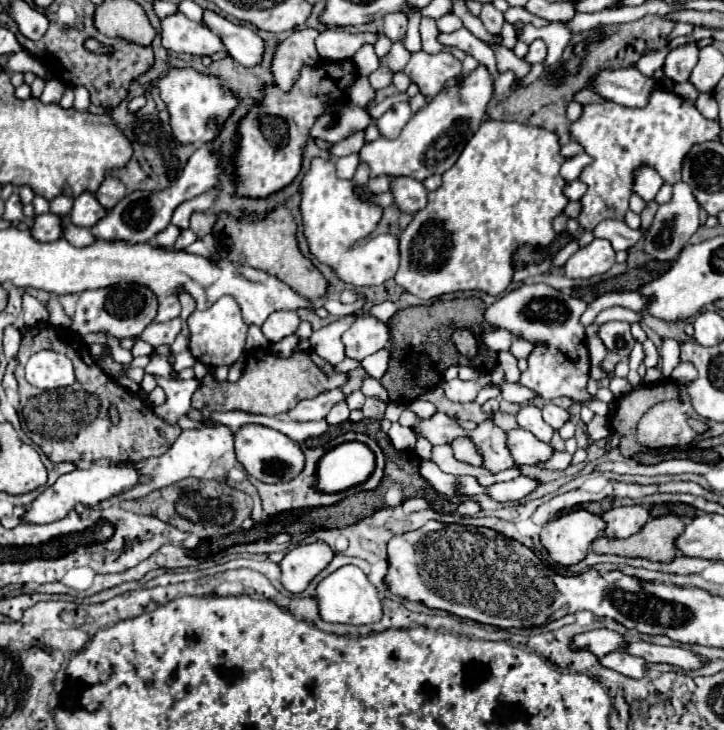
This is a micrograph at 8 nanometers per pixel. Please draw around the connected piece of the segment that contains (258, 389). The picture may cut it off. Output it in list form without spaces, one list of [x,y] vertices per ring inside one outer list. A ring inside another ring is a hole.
[[[251,350],[245,358],[245,370],[237,382],[217,382],[213,384],[211,374],[203,378],[203,386],[193,394],[191,406],[207,412],[225,412],[225,410],[243,410],[251,414],[275,416],[293,410],[301,400],[315,398],[321,392],[339,388],[347,382],[345,372],[337,372],[329,362],[321,360],[315,352],[297,352],[291,358],[283,360],[271,354],[269,350]]]

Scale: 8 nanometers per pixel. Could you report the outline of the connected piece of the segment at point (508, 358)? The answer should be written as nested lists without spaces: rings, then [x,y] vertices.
[[[499,352],[499,364],[507,376],[511,376],[511,382],[519,380],[519,368],[517,368],[517,358],[511,352]]]

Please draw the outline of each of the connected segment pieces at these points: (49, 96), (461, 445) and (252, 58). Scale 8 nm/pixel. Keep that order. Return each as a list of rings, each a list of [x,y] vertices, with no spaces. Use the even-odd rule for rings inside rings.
[[[51,78],[51,80],[47,80],[47,86],[45,86],[45,90],[43,90],[43,94],[41,94],[39,100],[41,100],[43,104],[57,104],[57,102],[61,100],[65,88],[67,88],[67,86],[61,84],[61,80]]]
[[[457,438],[457,440],[453,440],[453,444],[451,444],[451,448],[453,448],[453,454],[455,454],[455,458],[457,460],[463,460],[463,462],[467,462],[467,464],[473,464],[473,466],[481,466],[481,454],[477,452],[477,448],[475,448],[475,444],[469,440],[469,438]]]
[[[203,10],[203,24],[221,38],[227,54],[239,64],[251,68],[261,62],[265,46],[263,40],[251,28],[233,24],[211,10]]]

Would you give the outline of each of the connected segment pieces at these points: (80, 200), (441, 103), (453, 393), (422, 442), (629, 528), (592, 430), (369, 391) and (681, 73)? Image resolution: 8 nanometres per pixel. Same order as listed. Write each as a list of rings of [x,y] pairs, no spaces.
[[[83,192],[81,196],[77,196],[73,200],[73,208],[71,208],[71,214],[69,214],[69,220],[75,224],[75,226],[85,226],[85,228],[91,228],[97,220],[101,220],[101,216],[105,216],[107,210],[101,208],[101,204],[97,202],[95,194],[91,192]]]
[[[479,66],[471,76],[463,78],[463,84],[459,84],[459,86],[449,84],[449,88],[445,88],[445,92],[433,96],[423,110],[413,114],[413,118],[407,122],[407,126],[403,128],[399,138],[395,138],[393,142],[385,140],[385,138],[377,138],[375,142],[367,142],[361,150],[361,162],[369,166],[371,178],[411,176],[415,180],[425,180],[431,174],[445,174],[457,162],[459,154],[465,148],[465,142],[473,136],[473,132],[477,132],[481,122],[485,120],[485,106],[491,100],[491,96],[493,96],[493,78],[489,76],[489,72],[485,72],[485,68]]]
[[[483,374],[483,376],[479,376],[477,380],[463,381],[457,378],[457,380],[445,382],[445,384],[443,384],[443,390],[445,390],[445,396],[447,396],[451,402],[471,402],[471,400],[477,398],[479,390],[481,390],[483,386],[489,386],[489,384],[493,384],[493,382],[491,382],[491,376],[489,376],[489,374]]]
[[[417,436],[417,444],[415,444],[415,452],[417,452],[417,456],[421,458],[421,460],[431,460],[431,450],[433,450],[433,446],[431,446],[431,442],[425,438],[425,436]]]
[[[643,506],[611,508],[603,514],[603,520],[607,522],[605,534],[609,538],[629,538],[637,534],[649,522],[649,518],[649,510]]]
[[[595,414],[595,418],[587,424],[587,432],[589,432],[591,440],[601,440],[601,438],[605,438],[605,436],[609,434],[609,422],[607,422],[607,418]]]
[[[367,378],[365,382],[363,382],[363,390],[361,390],[365,396],[373,396],[373,398],[377,398],[377,400],[381,400],[383,404],[389,404],[389,398],[385,396],[385,388],[383,388],[383,384],[379,382],[379,380],[373,380],[373,378]]]
[[[687,42],[681,44],[673,50],[669,50],[665,58],[665,76],[673,82],[687,82],[693,66],[697,64],[697,54],[699,54],[699,42]]]

